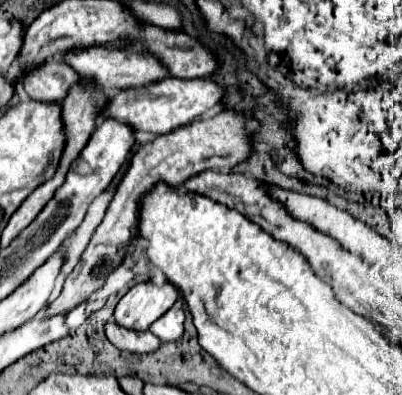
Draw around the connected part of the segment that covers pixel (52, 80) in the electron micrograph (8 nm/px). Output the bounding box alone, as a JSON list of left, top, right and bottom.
[21,57,79,101]

